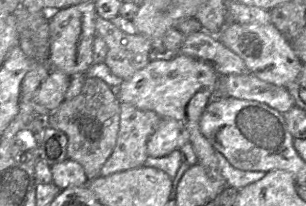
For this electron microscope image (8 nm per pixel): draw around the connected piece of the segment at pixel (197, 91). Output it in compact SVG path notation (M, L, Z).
M177 54L172 58L153 58L144 68L134 73L130 79L123 80L115 91L120 103L129 103L138 109L153 111L162 119L176 119L182 122L189 132L188 143L193 146L198 158L198 163L205 167L212 177L224 179L219 172L215 150L201 133L199 125L201 115L211 101L218 79L219 74L210 64L193 57Z

